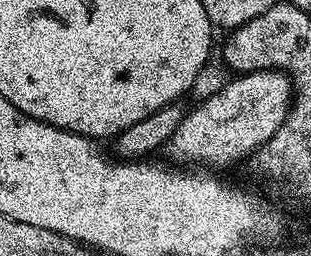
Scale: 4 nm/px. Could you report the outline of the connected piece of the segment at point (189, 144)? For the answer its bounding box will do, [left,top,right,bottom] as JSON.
[165,69,293,170]

